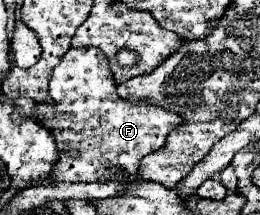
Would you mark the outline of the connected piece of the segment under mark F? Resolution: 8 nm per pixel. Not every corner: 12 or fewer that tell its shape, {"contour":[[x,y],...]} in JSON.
{"contour":[[70,47],[36,103],[52,181],[136,177],[182,121],[120,99],[108,59]]}

